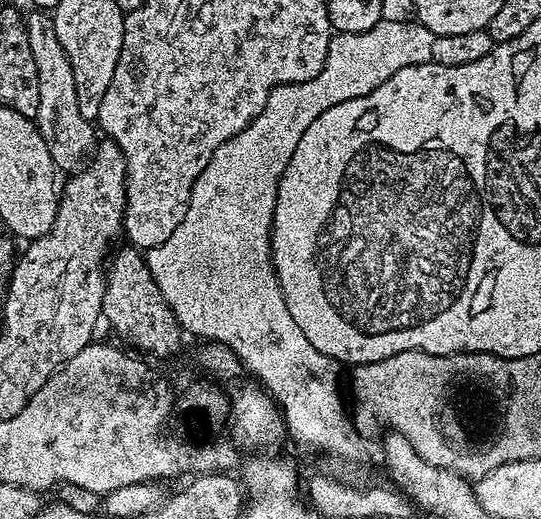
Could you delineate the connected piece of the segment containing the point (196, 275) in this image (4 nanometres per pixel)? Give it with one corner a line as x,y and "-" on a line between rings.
414,18
382,19
376,26
372,26
372,30
364,30
364,34
339,32
331,35
328,58
324,62
320,74
308,82
281,84
272,90
272,94
268,96
266,109
249,126
244,130
240,130
240,134
236,134
231,140
224,142
224,146
220,146
220,150
216,150
216,154
212,154
212,162
208,162
208,166
204,166
204,174
200,174
200,178
196,178
196,182
192,186
192,198
188,206
188,214
184,214
184,222
180,222
180,226
176,226
176,230
172,230
172,238
168,238
168,242
151,248
145,253
146,265
152,270
152,278
156,278
156,284
160,286
164,298
168,302
170,309
176,314
178,323
182,325
183,329
189,335
191,332
194,336
203,336
203,341
217,342
226,345
227,348
231,348
237,354
238,359
241,360
243,369
255,376
251,377
270,393
270,397
278,405
289,439
292,438
296,443
304,444
314,452
323,452
324,455
331,456
332,459
339,460
342,464
368,463
370,460
370,448
366,444
369,443
354,429
354,421
348,415
347,401
346,404
342,401
341,370
343,371
343,369
340,367
339,361
334,360
328,354
320,354
320,350
316,350
316,346
312,346
312,342
308,342
308,338
304,338
304,330
300,330
300,326
296,326
296,321
292,318
292,313
284,302
284,294
280,290
278,273
274,271
274,266
270,259
270,232
274,228
274,211
278,205
278,187
288,162
292,162
292,154
296,154
296,146
300,146
300,138
304,138
304,130
308,130
308,126
312,126
312,122
316,122
316,118
320,118
320,114
324,114
324,110
328,110
340,102
348,102
352,98
360,98
364,94
376,90
376,86
388,82
388,78
392,78
392,74
396,74
398,70
404,70
404,66
431,63
434,38
434,32
428,30
428,26
418,23
417,19

